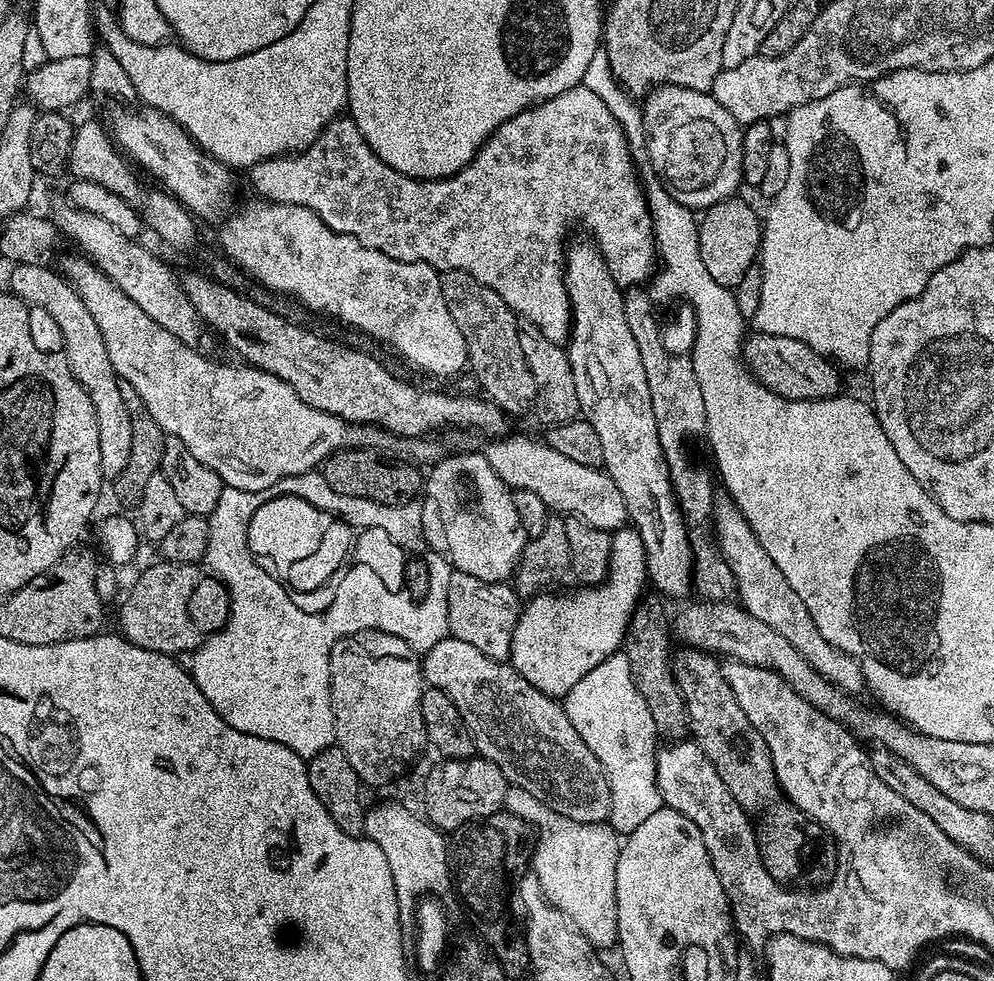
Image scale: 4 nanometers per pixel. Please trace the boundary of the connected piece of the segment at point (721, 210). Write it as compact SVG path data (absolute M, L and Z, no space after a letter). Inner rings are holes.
M729 197L706 208L699 217L699 254L702 264L714 282L734 289L742 276L755 265L759 255L762 222L753 208L739 197Z

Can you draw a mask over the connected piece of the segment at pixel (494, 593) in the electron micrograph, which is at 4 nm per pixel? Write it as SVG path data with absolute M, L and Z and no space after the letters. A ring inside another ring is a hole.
M457 572L450 574L448 583L448 631L454 638L475 646L486 658L507 661L512 655L514 626L520 617L521 597L511 583L482 582L474 574Z

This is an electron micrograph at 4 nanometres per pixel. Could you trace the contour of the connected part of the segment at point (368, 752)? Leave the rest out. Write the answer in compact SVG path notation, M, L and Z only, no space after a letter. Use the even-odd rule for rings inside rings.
M374 631L355 632L346 638L342 638L334 646L334 650L330 654L330 678L332 679L332 705L334 706L336 744L342 750L342 754L346 754L350 766L354 766L354 770L358 774L361 785L368 786L368 784L373 784L374 787L380 788L383 784L394 783L395 780L419 758L420 751L426 748L428 744L428 735L424 729L424 719L422 718L422 710L420 709L420 699L426 687L421 657L413 648L406 646L406 642L402 642L402 638L394 638L394 634Z

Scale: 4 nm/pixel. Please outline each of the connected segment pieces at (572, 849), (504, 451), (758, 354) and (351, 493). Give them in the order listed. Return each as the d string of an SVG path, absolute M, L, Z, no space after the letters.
M515 786L506 790L504 808L525 820L529 829L540 828L540 837L535 837L530 861L545 900L563 910L597 949L613 947L618 930L616 872L602 872L602 866L596 866L596 856L586 856L586 824L574 822L558 814L558 810L550 810L550 806L538 802L530 790Z
M509 434L489 439L485 444L488 445L482 448L482 454L498 478L502 478L502 482L513 490L536 492L553 513L577 516L582 522L609 534L629 523L626 502L622 502L618 486L614 486L607 472L565 458L543 439L531 440L528 436Z
M753 331L742 345L742 359L747 364L748 369L752 371L752 377L759 384L766 386L766 390L770 390L787 400L829 400L831 396L841 395L841 369L827 356L818 354L813 348L806 346L806 342L798 342L798 338L782 338L782 334Z
M344 448L329 456L322 465L322 475L338 494L346 494L350 498L366 498L370 502L378 502L386 506L408 504L421 495L426 480L415 463L400 460L387 460L387 455L370 448Z

